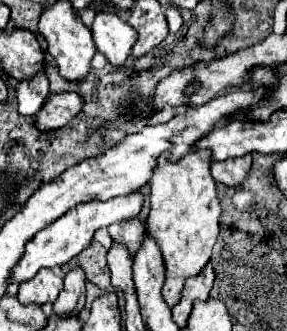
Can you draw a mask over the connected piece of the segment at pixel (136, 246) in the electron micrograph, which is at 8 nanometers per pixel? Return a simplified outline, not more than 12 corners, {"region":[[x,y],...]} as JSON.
{"region":[[138,220],[108,226],[114,242],[136,256],[144,242],[144,226]]}

